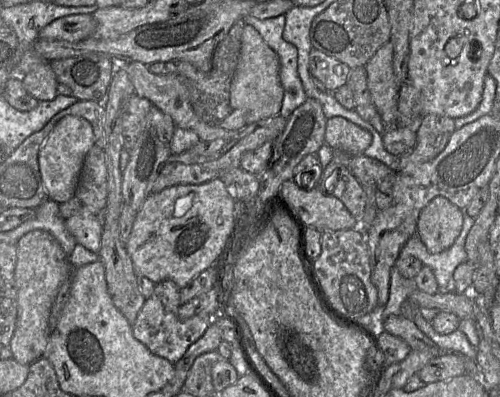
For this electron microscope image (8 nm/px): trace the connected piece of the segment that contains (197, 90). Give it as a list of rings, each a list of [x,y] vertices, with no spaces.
[[[243,19],[237,20],[231,27],[227,35],[218,43],[212,56],[212,68],[209,72],[202,72],[194,65],[183,60],[171,60],[168,62],[155,62],[149,65],[149,70],[157,75],[177,75],[181,82],[186,86],[189,92],[191,106],[195,114],[204,122],[212,125],[219,125],[231,112],[230,89],[233,77],[239,61],[243,28],[246,24]]]

